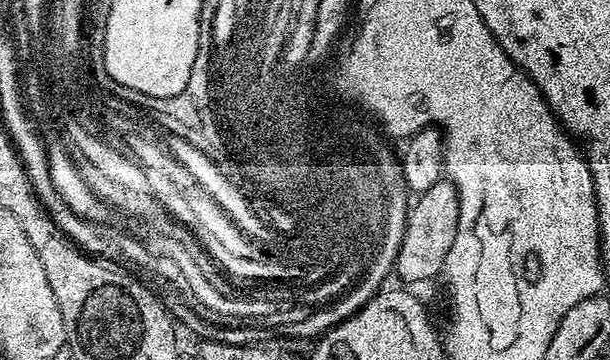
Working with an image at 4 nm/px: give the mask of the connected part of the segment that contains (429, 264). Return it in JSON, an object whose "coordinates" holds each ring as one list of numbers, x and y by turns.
{"coordinates":[[443,178,432,186,432,190,421,193,411,203,408,222,404,230,404,246,400,246,397,279,418,284,421,280,430,280,443,271,448,250,452,250,452,238,456,238,458,229,458,191,449,179]]}

